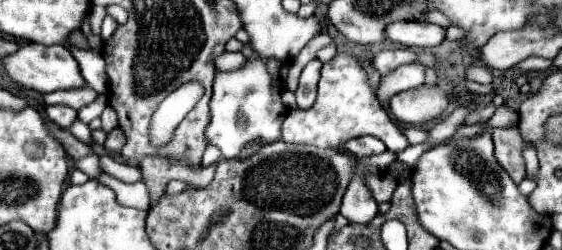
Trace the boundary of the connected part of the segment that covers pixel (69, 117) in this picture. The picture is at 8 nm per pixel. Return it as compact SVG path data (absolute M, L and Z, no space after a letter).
M47 105L45 113L47 113L49 121L57 123L63 129L69 129L75 121L75 109L69 105Z

